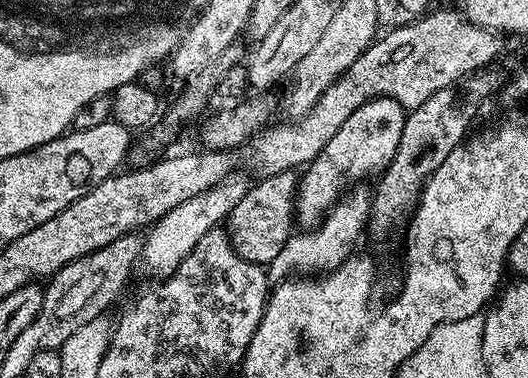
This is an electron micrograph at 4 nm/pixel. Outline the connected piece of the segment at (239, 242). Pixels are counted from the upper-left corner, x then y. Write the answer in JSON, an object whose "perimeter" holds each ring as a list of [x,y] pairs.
{"perimeter":[[[286,170],[285,172],[268,174],[260,177],[260,179],[260,182],[256,181],[251,189],[248,190],[245,197],[241,200],[241,204],[237,204],[237,208],[233,208],[233,212],[228,216],[225,226],[229,231],[231,247],[242,258],[250,262],[270,264],[277,256],[277,252],[281,252],[281,248],[285,248],[287,241],[293,237],[291,222],[293,226],[293,219],[295,218],[295,195],[299,189],[300,175],[295,170]]]}

